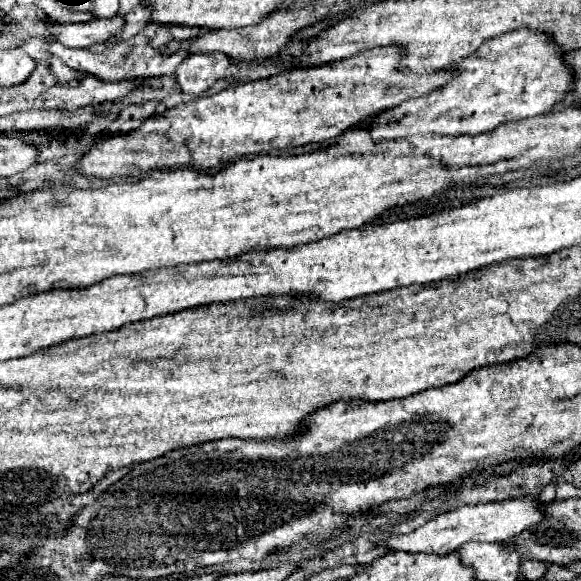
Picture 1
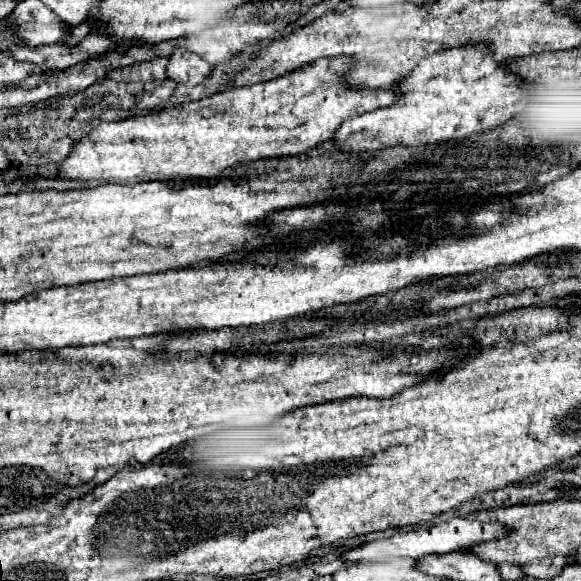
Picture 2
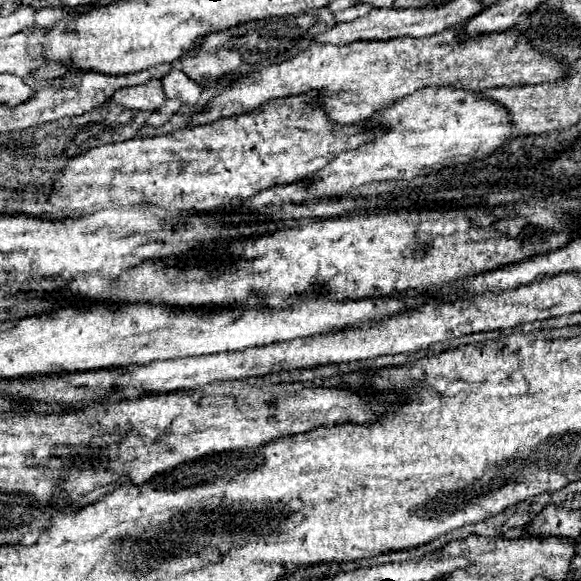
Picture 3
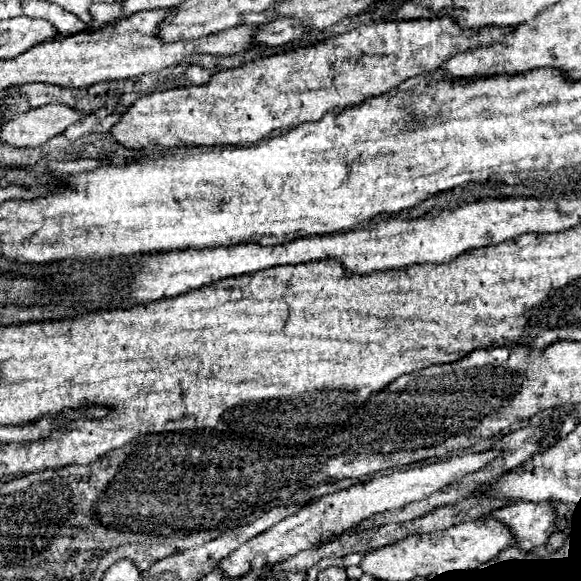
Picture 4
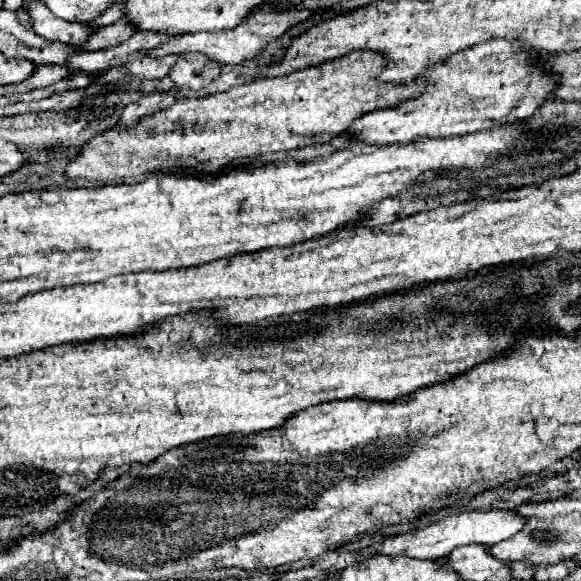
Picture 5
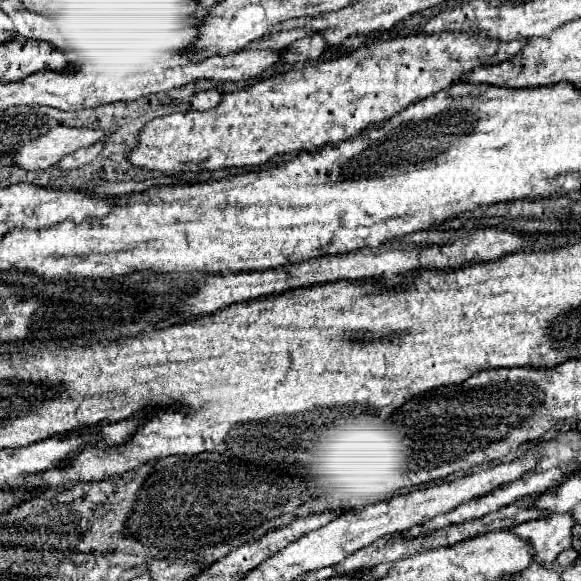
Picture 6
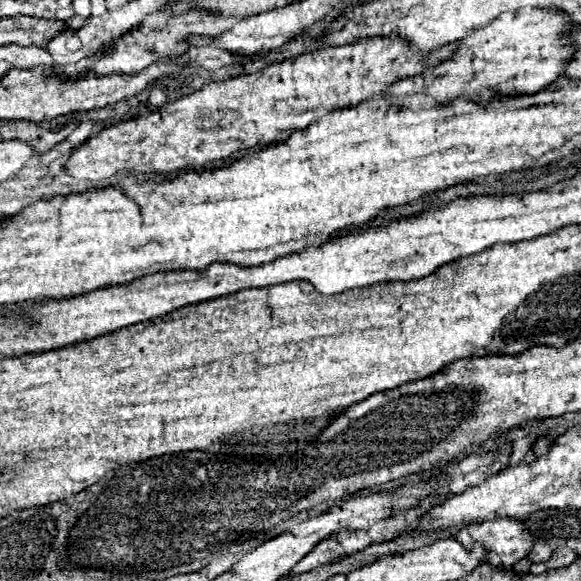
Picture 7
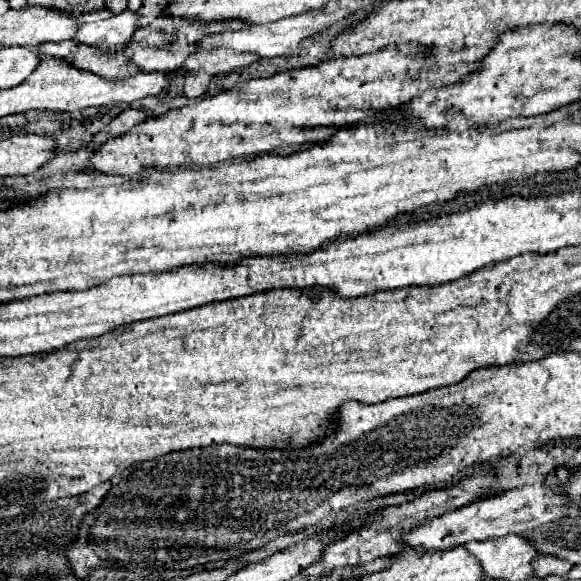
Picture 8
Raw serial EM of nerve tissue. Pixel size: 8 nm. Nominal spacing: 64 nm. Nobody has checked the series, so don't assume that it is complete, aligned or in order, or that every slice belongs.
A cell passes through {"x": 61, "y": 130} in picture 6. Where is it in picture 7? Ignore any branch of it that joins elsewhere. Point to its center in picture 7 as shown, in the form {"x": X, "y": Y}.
{"x": 0, "y": 163}

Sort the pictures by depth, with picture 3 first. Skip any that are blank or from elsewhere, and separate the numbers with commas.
3, 2, 5, 1, 8, 7, 4, 6

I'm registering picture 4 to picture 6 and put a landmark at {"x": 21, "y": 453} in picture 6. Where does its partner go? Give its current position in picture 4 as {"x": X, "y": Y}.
{"x": 14, "y": 427}

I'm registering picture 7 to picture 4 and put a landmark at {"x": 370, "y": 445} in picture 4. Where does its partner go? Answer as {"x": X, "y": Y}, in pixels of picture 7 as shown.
{"x": 354, "y": 462}

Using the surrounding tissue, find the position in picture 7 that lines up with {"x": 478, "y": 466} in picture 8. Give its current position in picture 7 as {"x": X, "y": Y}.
{"x": 455, "y": 458}

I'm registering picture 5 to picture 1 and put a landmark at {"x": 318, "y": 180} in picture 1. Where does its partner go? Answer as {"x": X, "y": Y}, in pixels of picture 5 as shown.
{"x": 318, "y": 180}

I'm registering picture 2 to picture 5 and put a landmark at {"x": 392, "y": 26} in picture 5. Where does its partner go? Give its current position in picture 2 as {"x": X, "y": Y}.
{"x": 392, "y": 26}

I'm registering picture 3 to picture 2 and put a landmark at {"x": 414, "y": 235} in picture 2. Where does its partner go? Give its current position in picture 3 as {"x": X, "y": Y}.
{"x": 411, "y": 264}

